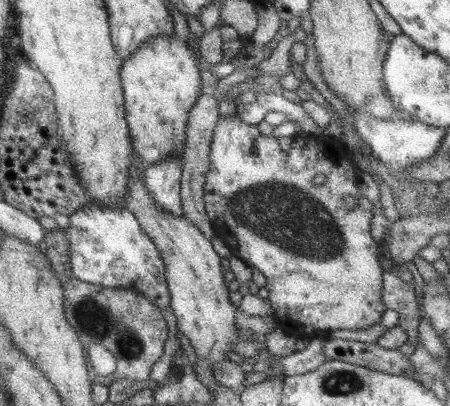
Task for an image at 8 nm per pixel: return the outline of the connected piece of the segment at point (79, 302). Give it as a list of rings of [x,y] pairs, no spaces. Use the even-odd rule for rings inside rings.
[[[57,228],[45,230],[43,237],[49,259],[48,265],[52,267],[63,287],[63,306],[67,322],[76,330],[79,340],[86,349],[89,345],[99,343],[117,359],[117,368],[112,377],[92,379],[93,383],[109,387],[118,379],[146,381],[154,363],[164,355],[164,343],[168,339],[168,325],[161,309],[136,290],[106,287],[76,278],[70,267],[67,233]]]

